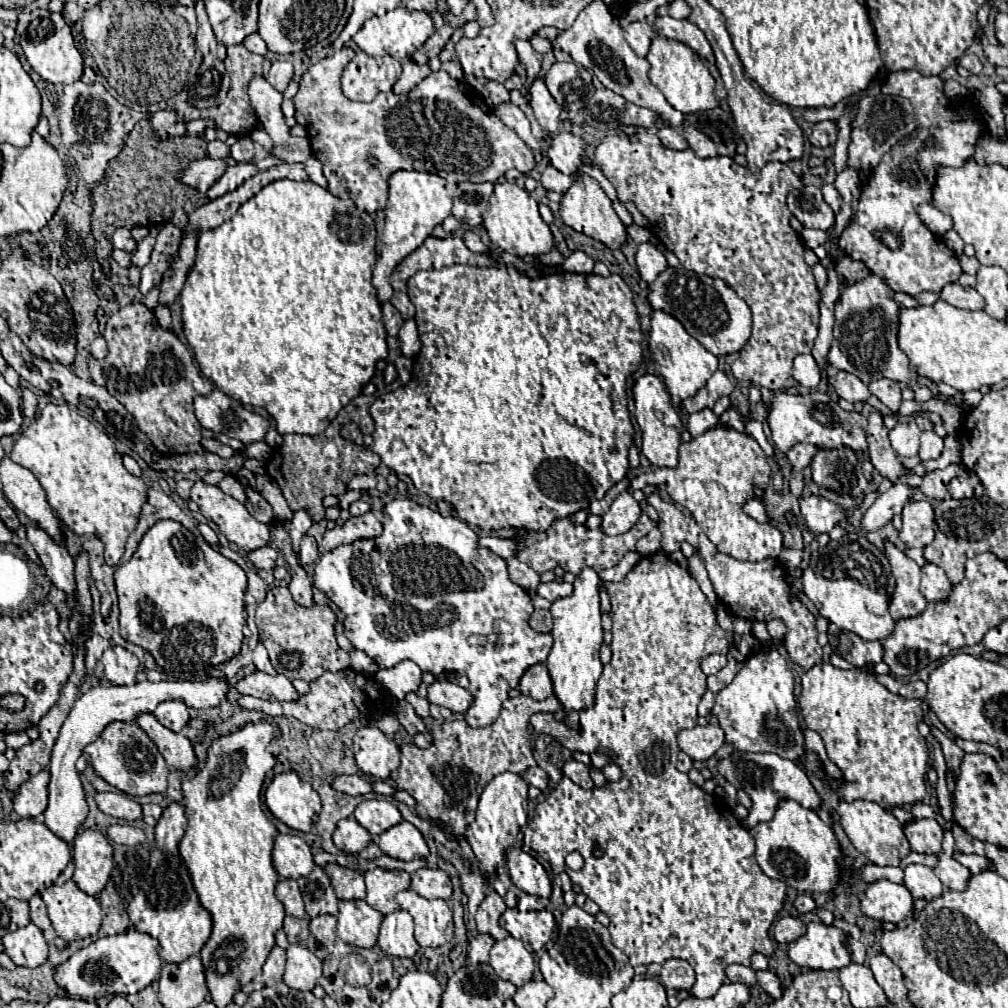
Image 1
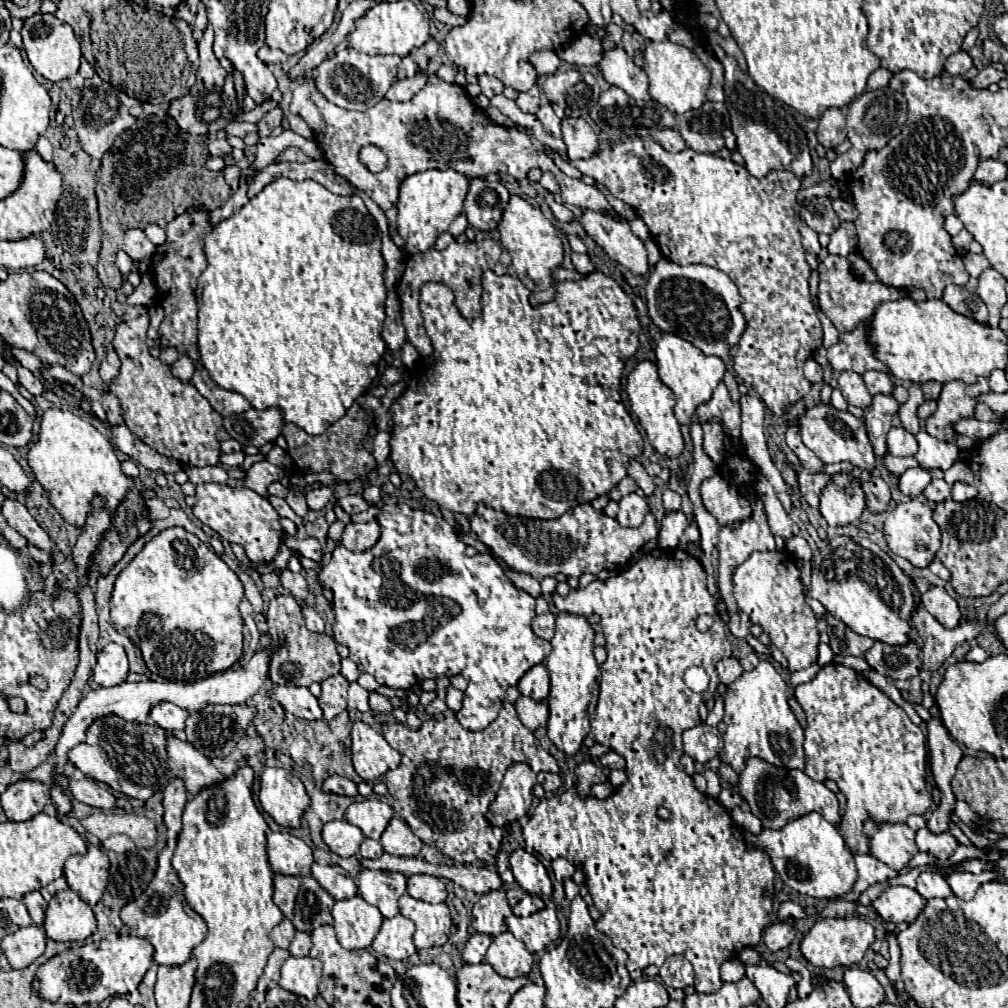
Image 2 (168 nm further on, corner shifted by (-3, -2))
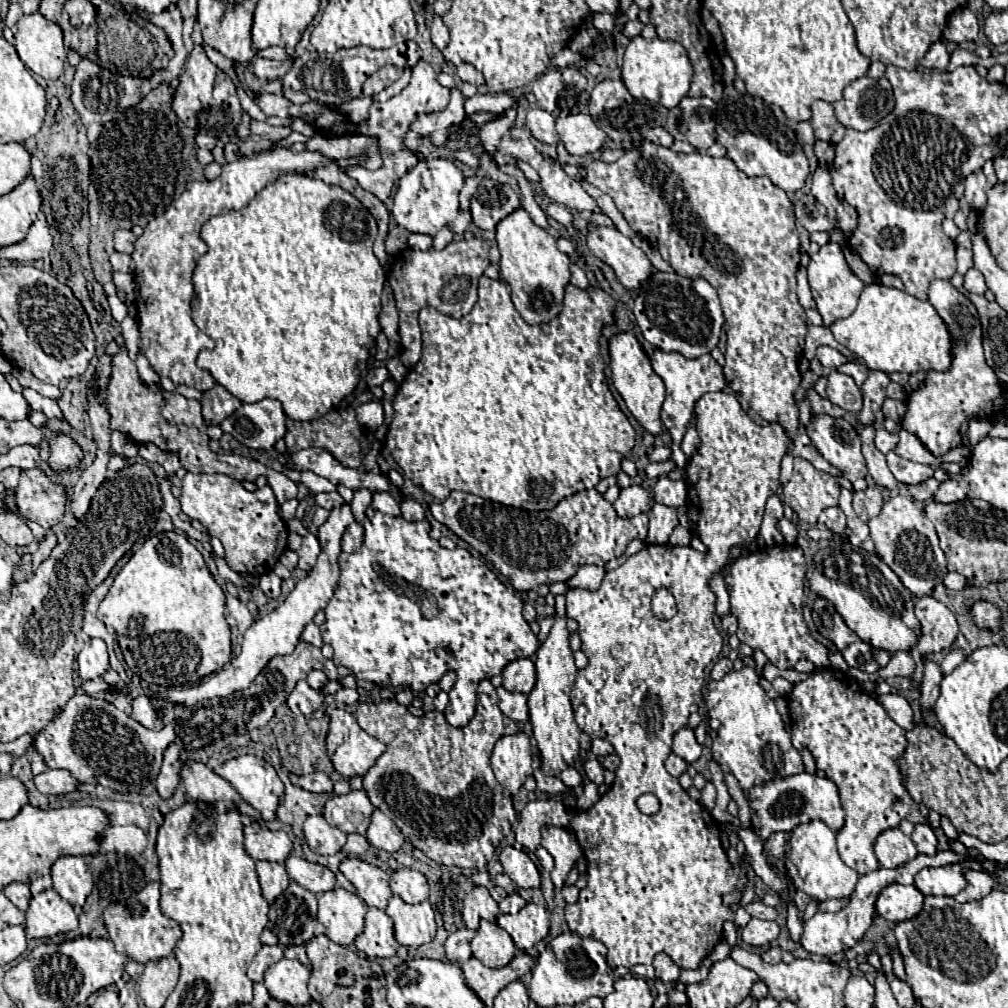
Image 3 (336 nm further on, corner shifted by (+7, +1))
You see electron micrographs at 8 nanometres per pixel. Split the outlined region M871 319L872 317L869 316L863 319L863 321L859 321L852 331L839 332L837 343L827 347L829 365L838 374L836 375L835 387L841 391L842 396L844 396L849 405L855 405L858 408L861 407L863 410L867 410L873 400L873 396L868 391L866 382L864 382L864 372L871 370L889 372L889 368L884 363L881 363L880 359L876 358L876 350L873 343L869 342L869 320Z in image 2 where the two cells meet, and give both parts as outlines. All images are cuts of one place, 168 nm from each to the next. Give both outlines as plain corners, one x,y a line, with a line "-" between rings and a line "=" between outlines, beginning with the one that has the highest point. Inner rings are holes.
869,316
852,329
839,332
835,345
827,347
829,365
836,374
844,371
856,371
863,375
865,371
889,372
889,368
876,358
873,343
869,342
=
856,371
838,373
835,387
841,391
842,396
849,405
855,405
855,407
867,410
872,403
873,396
868,391
863,375
856,373

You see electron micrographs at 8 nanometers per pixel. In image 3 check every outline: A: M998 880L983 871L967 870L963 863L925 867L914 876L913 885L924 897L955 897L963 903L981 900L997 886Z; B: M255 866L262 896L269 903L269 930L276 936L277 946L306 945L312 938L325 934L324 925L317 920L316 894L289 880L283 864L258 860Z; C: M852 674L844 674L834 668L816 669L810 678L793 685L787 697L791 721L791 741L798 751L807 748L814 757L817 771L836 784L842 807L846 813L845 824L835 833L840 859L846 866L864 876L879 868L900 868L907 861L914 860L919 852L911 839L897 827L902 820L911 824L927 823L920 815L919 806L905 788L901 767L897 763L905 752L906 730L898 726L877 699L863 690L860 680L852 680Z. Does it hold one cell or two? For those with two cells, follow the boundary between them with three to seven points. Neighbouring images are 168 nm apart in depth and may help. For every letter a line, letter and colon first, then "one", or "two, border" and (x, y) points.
A: two, border (967, 870), (964, 875), (966, 885), (956, 897)
B: two, border (291, 881), (279, 894), (269, 905)
C: two, border (897, 827), (890, 827), (884, 830), (874, 841), (874, 855), (880, 867)

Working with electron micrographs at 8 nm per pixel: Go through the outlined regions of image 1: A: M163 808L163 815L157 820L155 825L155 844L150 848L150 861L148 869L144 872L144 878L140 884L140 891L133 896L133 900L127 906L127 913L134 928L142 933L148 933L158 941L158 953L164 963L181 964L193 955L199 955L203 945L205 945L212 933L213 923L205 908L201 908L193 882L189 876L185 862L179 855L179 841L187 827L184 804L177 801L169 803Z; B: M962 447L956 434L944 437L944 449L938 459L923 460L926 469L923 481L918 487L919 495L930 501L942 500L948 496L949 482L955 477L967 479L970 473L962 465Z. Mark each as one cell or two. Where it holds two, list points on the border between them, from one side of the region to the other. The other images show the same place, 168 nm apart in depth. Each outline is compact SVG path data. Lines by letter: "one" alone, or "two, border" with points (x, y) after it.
A: one
B: two, border (961, 464), (948, 464), (944, 468), (926, 472)

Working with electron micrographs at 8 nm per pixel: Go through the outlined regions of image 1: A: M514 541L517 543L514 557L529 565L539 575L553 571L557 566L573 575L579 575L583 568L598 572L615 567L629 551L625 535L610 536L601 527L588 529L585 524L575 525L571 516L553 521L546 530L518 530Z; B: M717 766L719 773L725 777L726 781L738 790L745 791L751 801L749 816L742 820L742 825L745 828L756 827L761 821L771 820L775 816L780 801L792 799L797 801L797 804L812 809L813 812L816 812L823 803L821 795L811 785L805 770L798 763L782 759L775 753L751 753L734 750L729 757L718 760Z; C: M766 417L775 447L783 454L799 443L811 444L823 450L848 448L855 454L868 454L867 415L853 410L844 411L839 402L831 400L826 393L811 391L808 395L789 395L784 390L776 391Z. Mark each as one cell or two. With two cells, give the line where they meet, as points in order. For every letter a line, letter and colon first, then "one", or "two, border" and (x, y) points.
A: one
B: one
C: one

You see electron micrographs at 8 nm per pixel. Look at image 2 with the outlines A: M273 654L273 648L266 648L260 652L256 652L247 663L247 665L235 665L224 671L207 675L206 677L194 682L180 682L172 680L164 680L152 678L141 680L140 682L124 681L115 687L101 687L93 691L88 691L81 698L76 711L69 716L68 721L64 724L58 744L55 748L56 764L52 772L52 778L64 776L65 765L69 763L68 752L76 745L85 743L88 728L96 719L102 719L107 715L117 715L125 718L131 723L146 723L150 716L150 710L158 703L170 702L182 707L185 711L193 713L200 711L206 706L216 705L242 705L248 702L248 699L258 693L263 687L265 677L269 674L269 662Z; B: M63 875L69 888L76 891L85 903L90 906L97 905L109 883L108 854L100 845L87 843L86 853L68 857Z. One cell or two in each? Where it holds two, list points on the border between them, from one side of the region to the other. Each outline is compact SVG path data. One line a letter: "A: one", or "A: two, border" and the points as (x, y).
A: one
B: one

